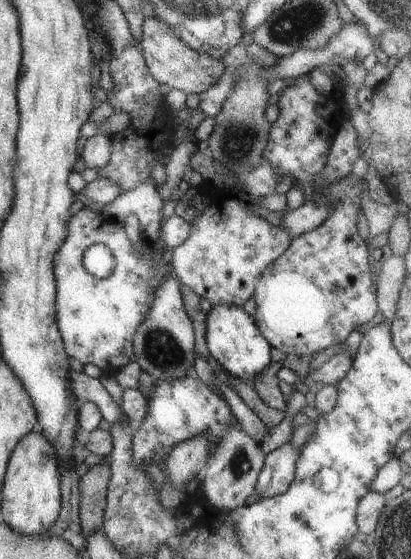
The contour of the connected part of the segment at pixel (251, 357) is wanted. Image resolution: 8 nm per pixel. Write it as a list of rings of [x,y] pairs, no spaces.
[[[218,304],[206,315],[206,346],[210,356],[221,366],[224,373],[234,376],[251,385],[254,376],[258,376],[270,364],[270,345],[255,325],[253,316],[242,307],[230,304]]]

